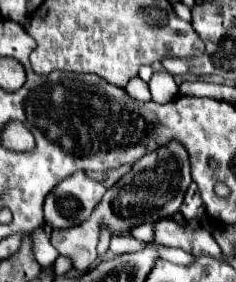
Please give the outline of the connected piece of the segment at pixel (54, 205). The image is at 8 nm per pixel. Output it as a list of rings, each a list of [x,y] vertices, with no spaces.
[[[85,172],[61,180],[45,198],[45,222],[51,228],[71,228],[85,222],[101,202],[105,186]]]

